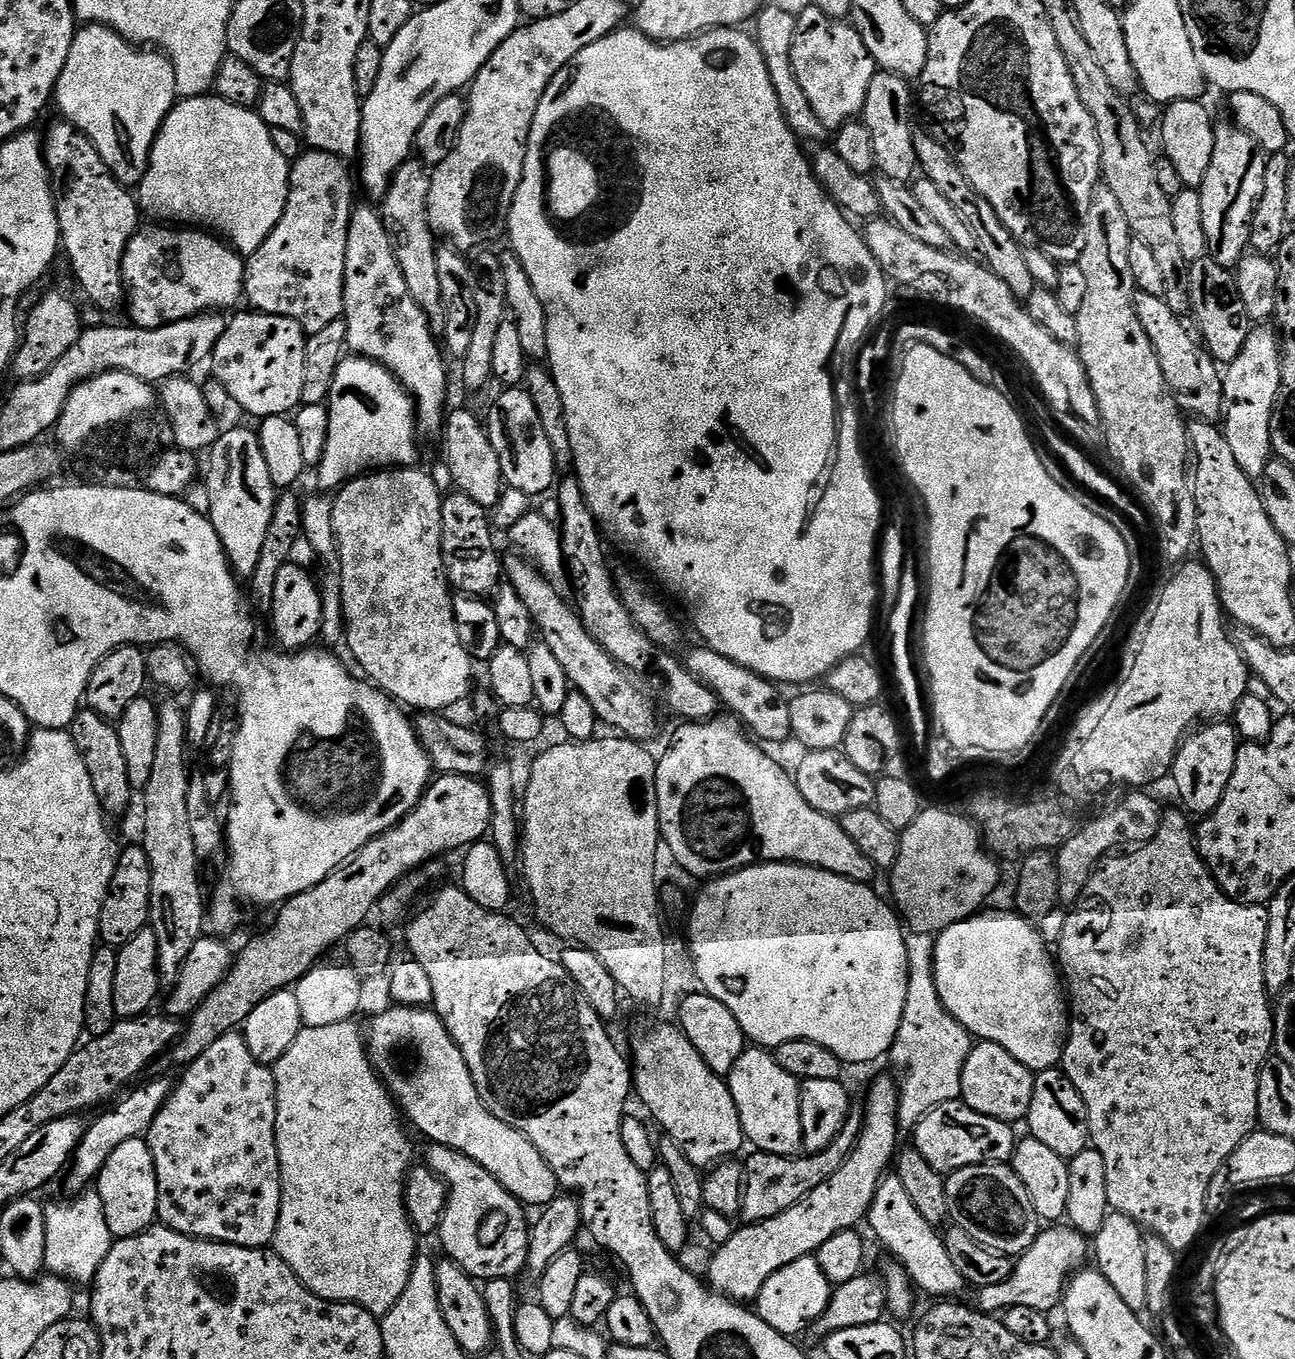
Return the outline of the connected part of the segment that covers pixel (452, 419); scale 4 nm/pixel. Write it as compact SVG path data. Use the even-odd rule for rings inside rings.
M456 408L447 413L442 437L444 436L444 456L448 459L448 472L452 475L455 487L462 494L474 498L478 506L492 510L505 490L504 475L498 462L498 454L488 437L483 419L464 408Z

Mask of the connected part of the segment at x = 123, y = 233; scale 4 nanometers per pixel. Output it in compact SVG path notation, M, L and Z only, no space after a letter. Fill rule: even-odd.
M67 120L57 121L43 133L42 143L54 185L54 224L63 255L68 255L68 264L94 307L104 312L121 311L126 304L120 282L122 258L130 238L141 227L142 209L137 197L116 180L90 138Z

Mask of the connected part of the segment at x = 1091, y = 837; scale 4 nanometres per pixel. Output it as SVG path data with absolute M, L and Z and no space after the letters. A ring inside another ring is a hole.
M1132 790L1129 793L1124 804L1102 813L1101 816L1094 817L1089 824L1081 823L1076 833L1055 853L1060 879L1060 899L1065 905L1075 905L1086 890L1092 873L1100 867L1105 857L1125 846L1148 844L1158 834L1162 815L1159 802L1154 797L1147 796L1147 791L1144 790ZM1123 844L1128 845L1123 846Z

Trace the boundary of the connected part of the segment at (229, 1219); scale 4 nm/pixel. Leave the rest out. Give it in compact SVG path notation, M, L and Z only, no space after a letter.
M239 1031L228 1032L222 1038L218 1038L218 1042L214 1042L214 1046L210 1046L210 1050L206 1050L206 1054L202 1054L202 1058L198 1058L193 1064L189 1064L183 1069L184 1076L173 1087L168 1101L162 1106L162 1110L158 1110L158 1118L154 1118L154 1122L150 1126L150 1130L146 1134L148 1145L150 1146L150 1154L154 1158L154 1166L156 1167L156 1177L158 1178L158 1210L156 1211L159 1223L163 1227L174 1230L183 1236L192 1236L196 1240L213 1240L219 1244L233 1244L234 1246L242 1246L243 1248L268 1248L272 1243L276 1227L278 1226L278 1218L280 1217L280 1203L282 1202L282 1190L284 1187L280 1185L280 1163L278 1162L278 1146L276 1145L276 1073L271 1067L262 1062L258 1062L258 1058L254 1058L254 1054L250 1054L250 1046L246 1046L243 1035Z

